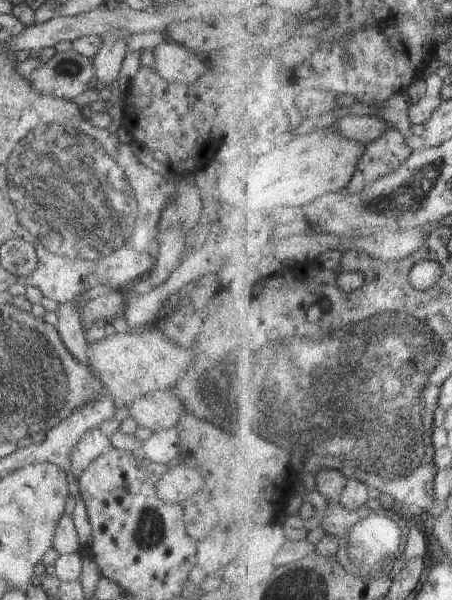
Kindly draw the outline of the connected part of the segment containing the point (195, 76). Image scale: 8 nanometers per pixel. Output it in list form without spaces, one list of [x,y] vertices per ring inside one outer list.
[[[163,42],[152,50],[155,58],[155,72],[173,84],[197,84],[199,78],[203,78],[209,68],[205,68],[205,62],[196,53],[175,42]]]

